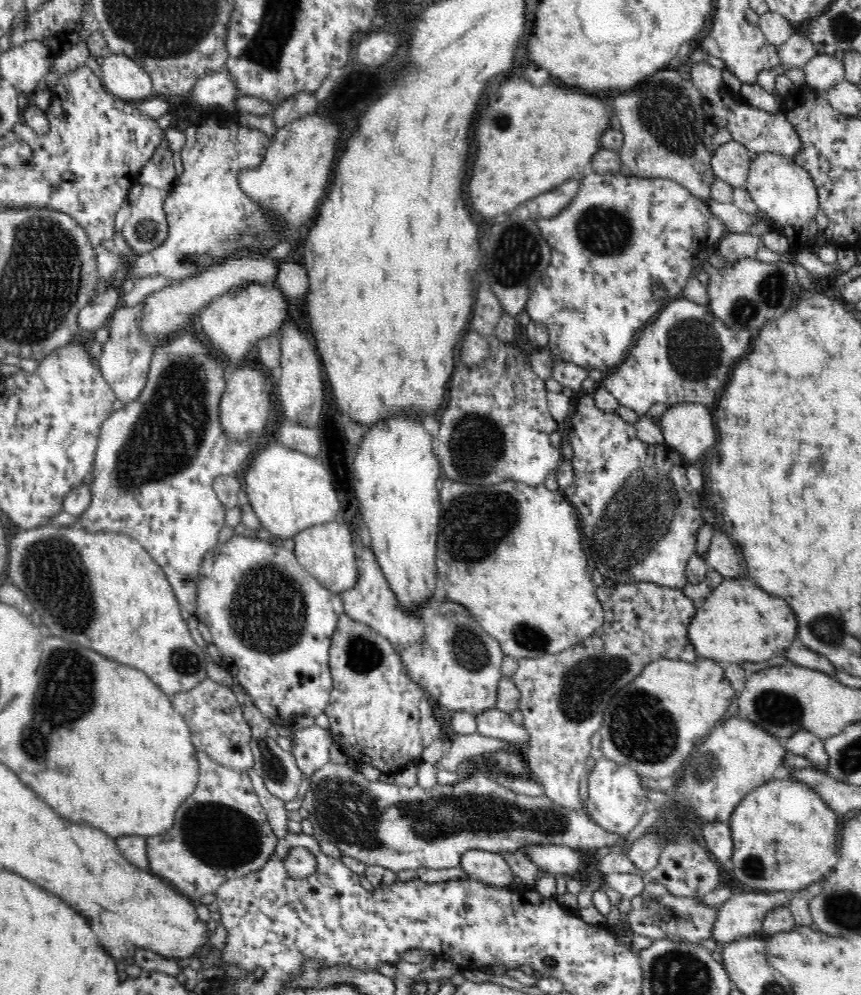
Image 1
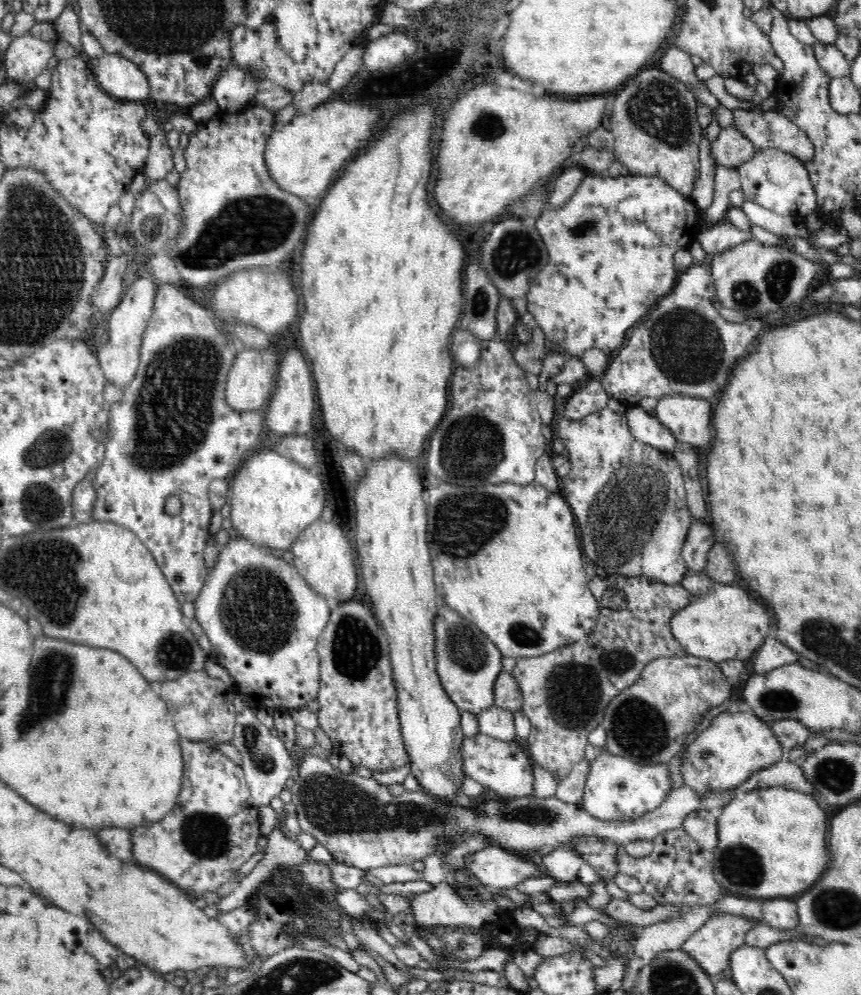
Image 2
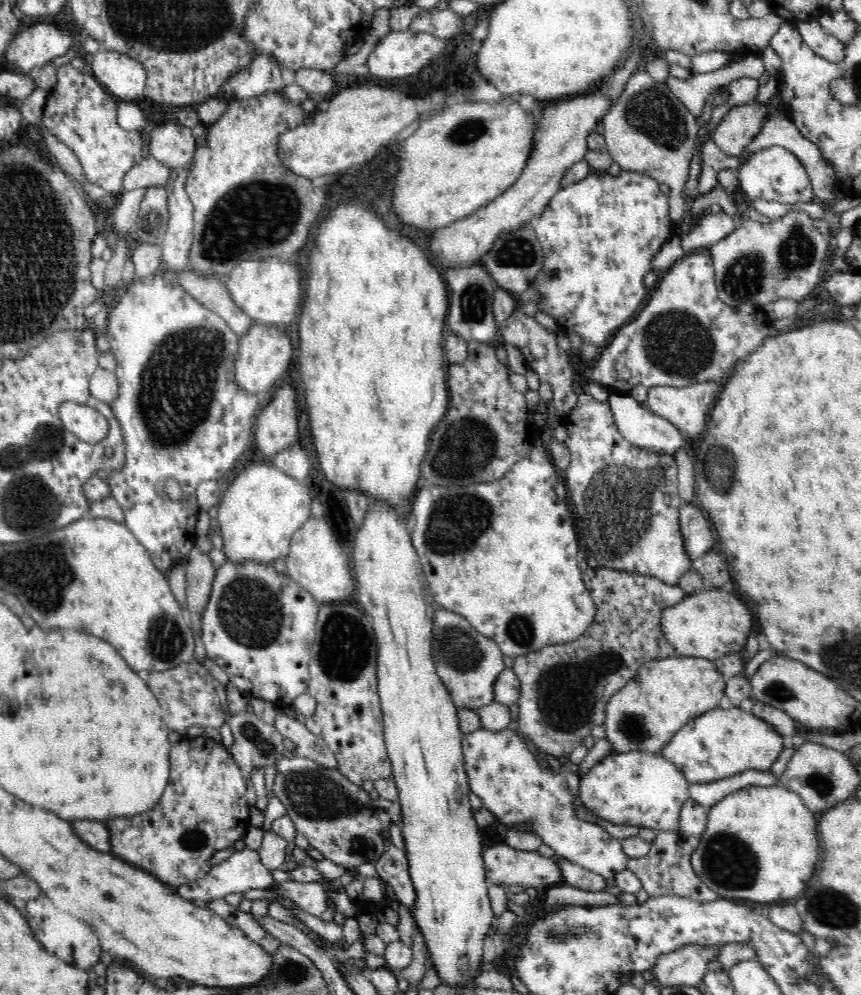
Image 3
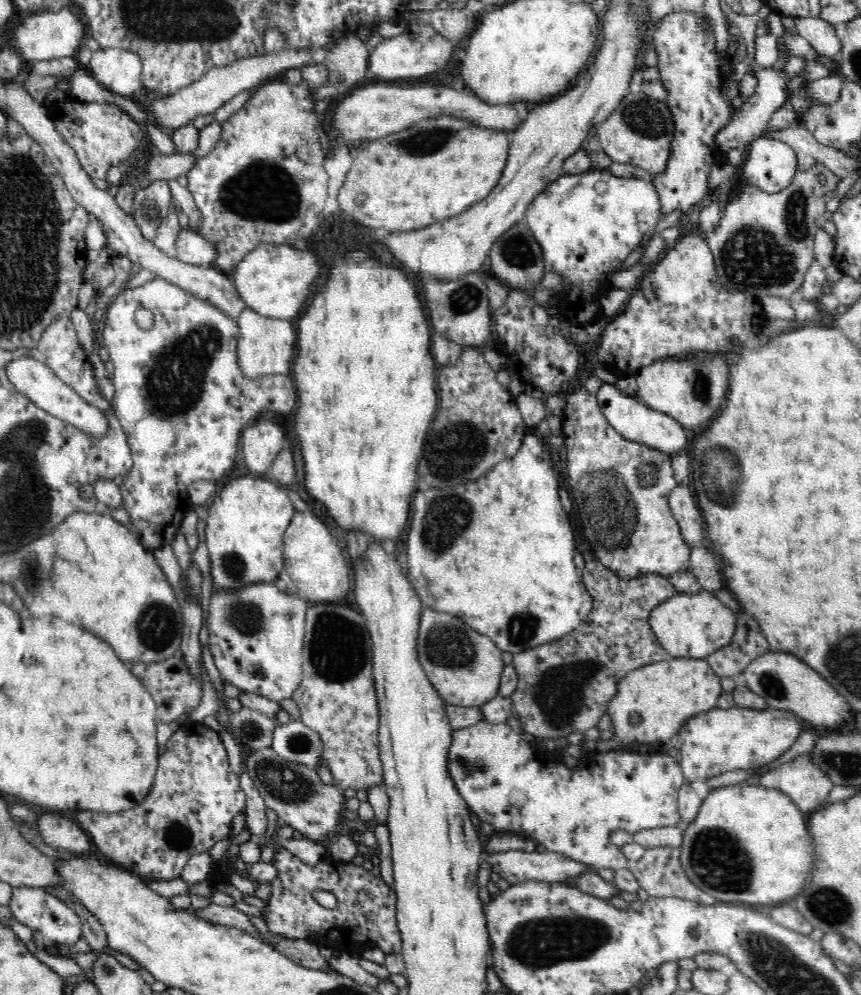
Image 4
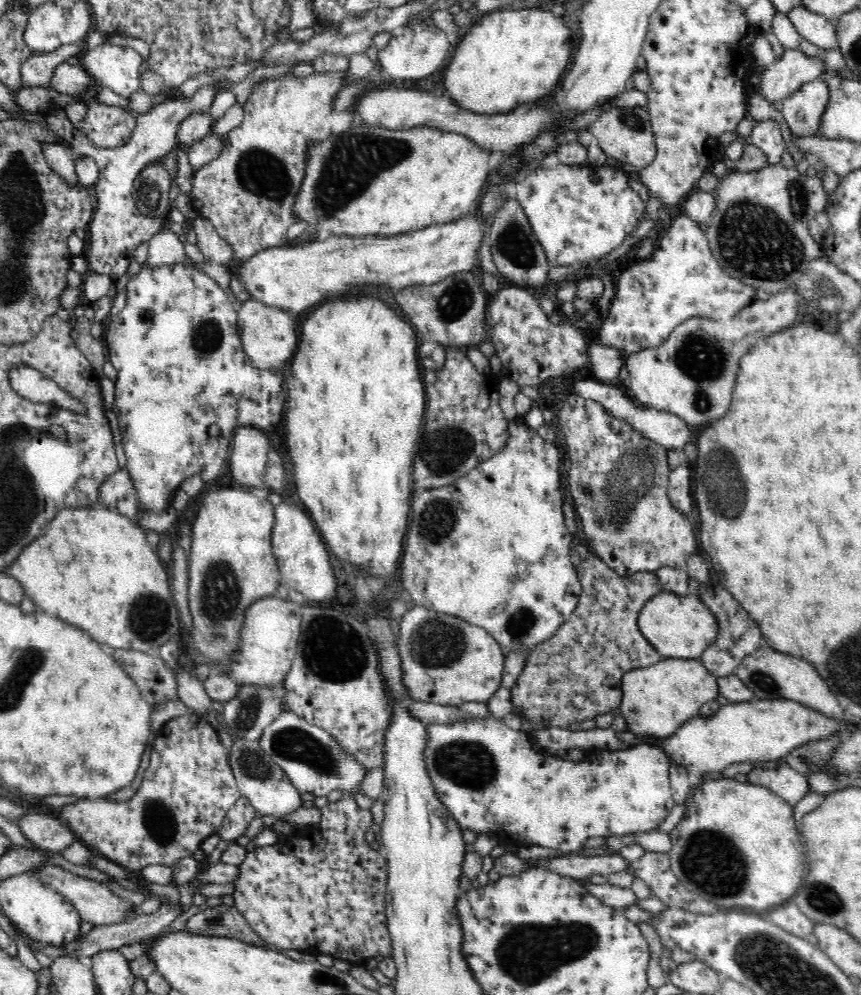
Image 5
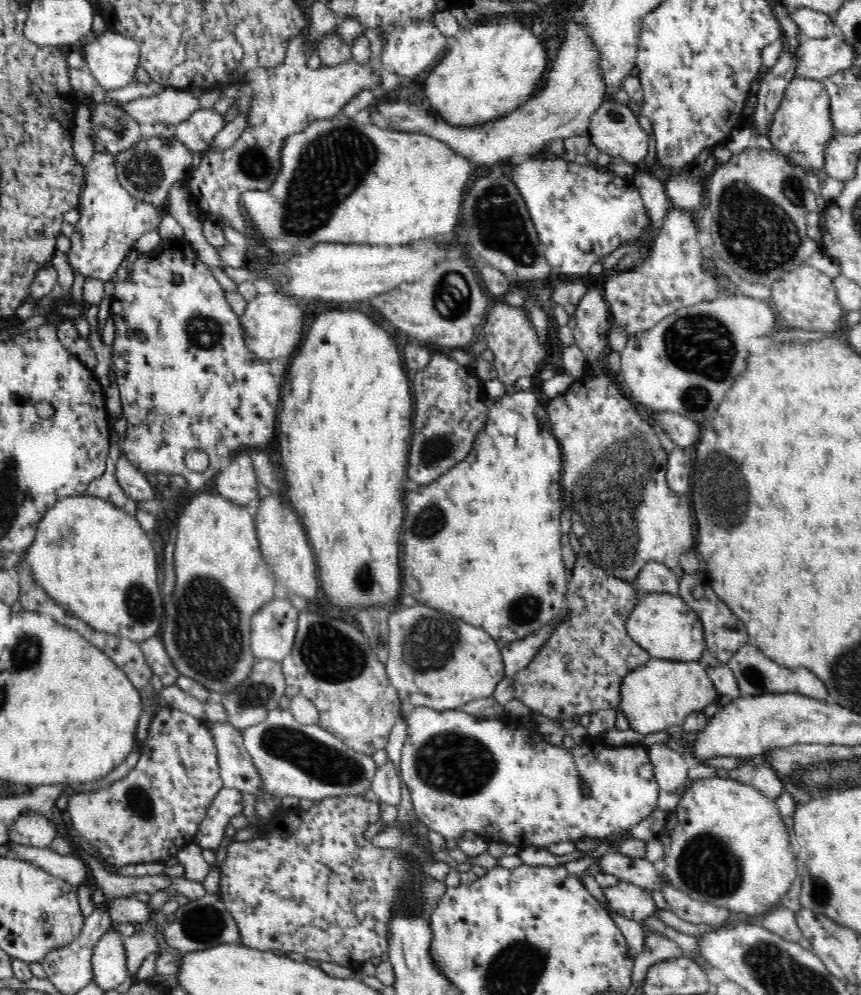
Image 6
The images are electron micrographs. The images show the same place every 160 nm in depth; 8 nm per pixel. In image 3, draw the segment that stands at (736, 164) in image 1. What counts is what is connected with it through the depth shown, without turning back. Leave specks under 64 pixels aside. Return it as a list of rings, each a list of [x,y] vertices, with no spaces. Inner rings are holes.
[[[752,100],[748,104],[732,107],[714,130],[713,148],[739,157],[760,132],[759,128],[769,114],[766,102]]]

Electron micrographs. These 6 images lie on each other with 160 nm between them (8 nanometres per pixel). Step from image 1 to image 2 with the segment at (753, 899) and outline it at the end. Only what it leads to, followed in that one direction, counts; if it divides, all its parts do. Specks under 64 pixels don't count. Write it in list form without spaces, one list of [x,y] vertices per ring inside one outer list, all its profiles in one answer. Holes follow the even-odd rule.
[[[714,913],[696,932],[692,932],[690,938],[680,946],[680,949],[684,953],[688,953],[712,978],[715,975],[722,974],[729,967],[732,951],[738,945],[744,943],[746,932],[756,925],[753,921],[748,921],[744,916],[730,913]]]

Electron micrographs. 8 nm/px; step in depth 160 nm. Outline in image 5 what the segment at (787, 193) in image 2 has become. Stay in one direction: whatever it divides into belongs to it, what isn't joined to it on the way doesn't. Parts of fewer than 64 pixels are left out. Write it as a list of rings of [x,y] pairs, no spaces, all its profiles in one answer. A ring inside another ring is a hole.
[[[772,119],[757,121],[752,128],[752,145],[758,147],[768,160],[768,164],[776,166],[782,160],[786,150],[786,142],[782,138],[780,126]]]

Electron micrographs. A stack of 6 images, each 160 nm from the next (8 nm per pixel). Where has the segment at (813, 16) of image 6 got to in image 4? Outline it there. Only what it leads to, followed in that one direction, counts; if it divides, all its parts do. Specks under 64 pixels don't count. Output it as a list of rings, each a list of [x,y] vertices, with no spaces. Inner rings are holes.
[[[799,17],[794,19],[796,31],[819,54],[833,59],[841,50],[840,31],[826,20],[819,18]]]

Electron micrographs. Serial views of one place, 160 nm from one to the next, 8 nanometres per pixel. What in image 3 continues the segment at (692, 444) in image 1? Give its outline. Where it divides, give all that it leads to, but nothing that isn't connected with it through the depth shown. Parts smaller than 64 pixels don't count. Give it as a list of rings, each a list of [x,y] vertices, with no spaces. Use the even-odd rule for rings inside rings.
[[[706,380],[706,382],[698,382],[692,386],[676,388],[675,386],[652,386],[647,394],[647,401],[644,402],[646,407],[654,414],[660,415],[662,418],[669,420],[683,436],[688,438],[698,438],[702,436],[707,428],[709,420],[709,412],[715,403],[716,396],[720,390],[720,382]]]

